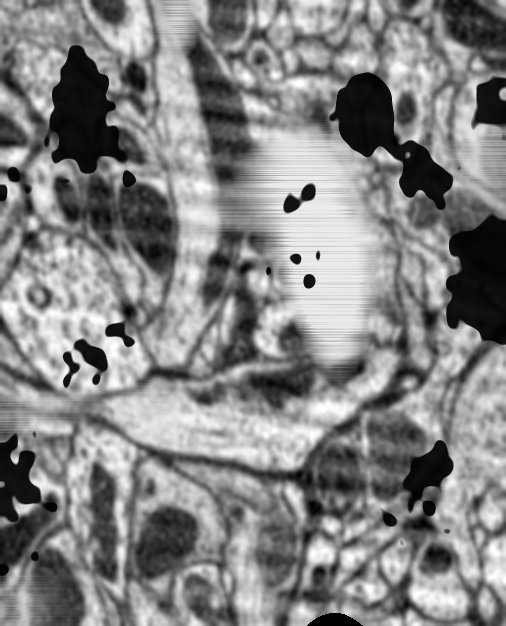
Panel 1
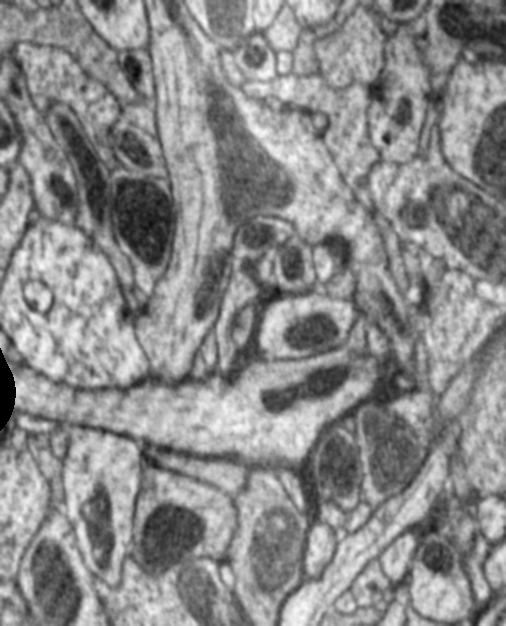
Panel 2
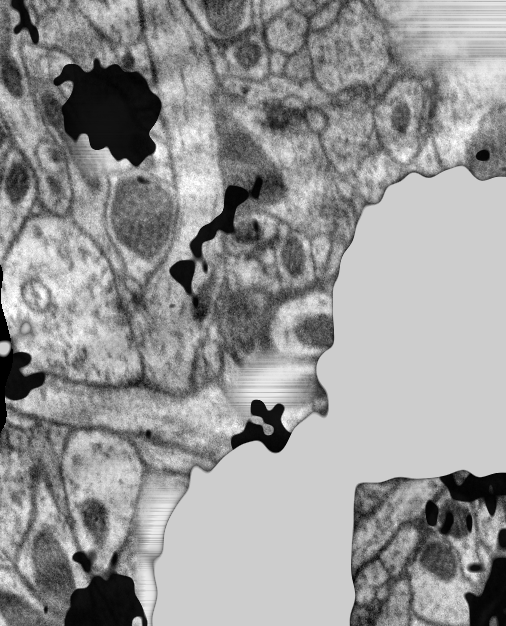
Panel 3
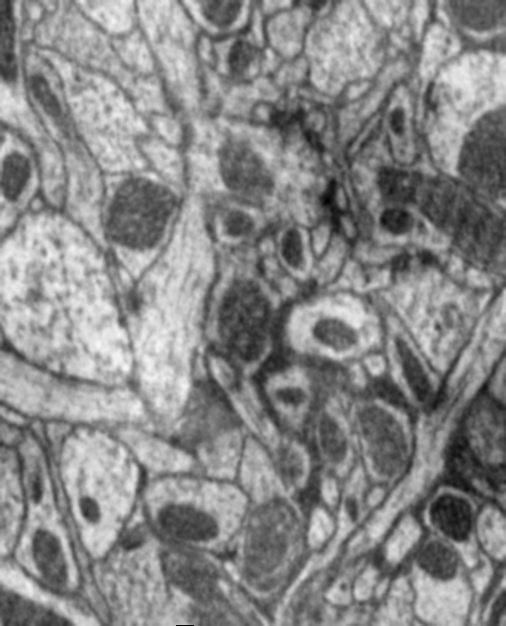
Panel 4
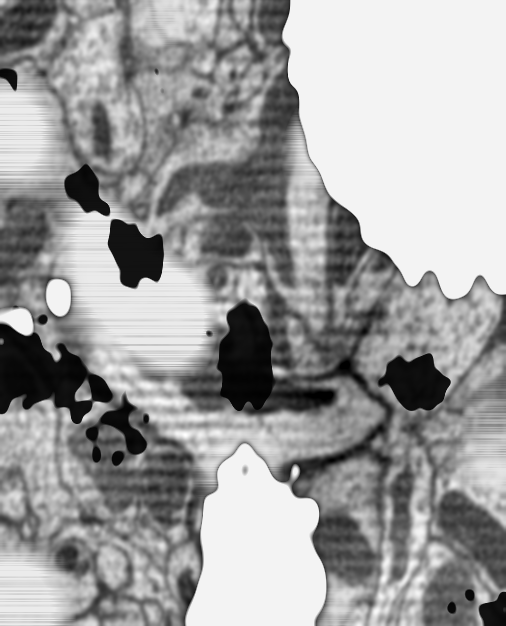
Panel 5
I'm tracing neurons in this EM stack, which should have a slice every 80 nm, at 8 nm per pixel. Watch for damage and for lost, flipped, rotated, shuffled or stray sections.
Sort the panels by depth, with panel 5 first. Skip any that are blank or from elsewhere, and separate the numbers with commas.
5, 1, 2, 3, 4

